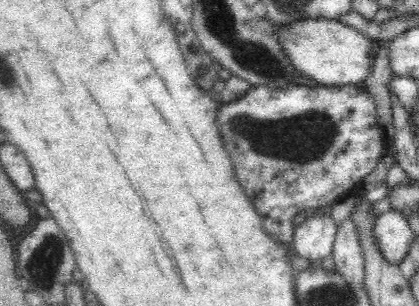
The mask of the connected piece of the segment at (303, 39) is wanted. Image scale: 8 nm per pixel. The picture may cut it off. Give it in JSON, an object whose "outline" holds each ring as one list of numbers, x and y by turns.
{"outline":[[306,17,288,25,276,25,273,34,294,69,322,85,363,87,363,81,372,72,371,47,374,40,340,20]]}

